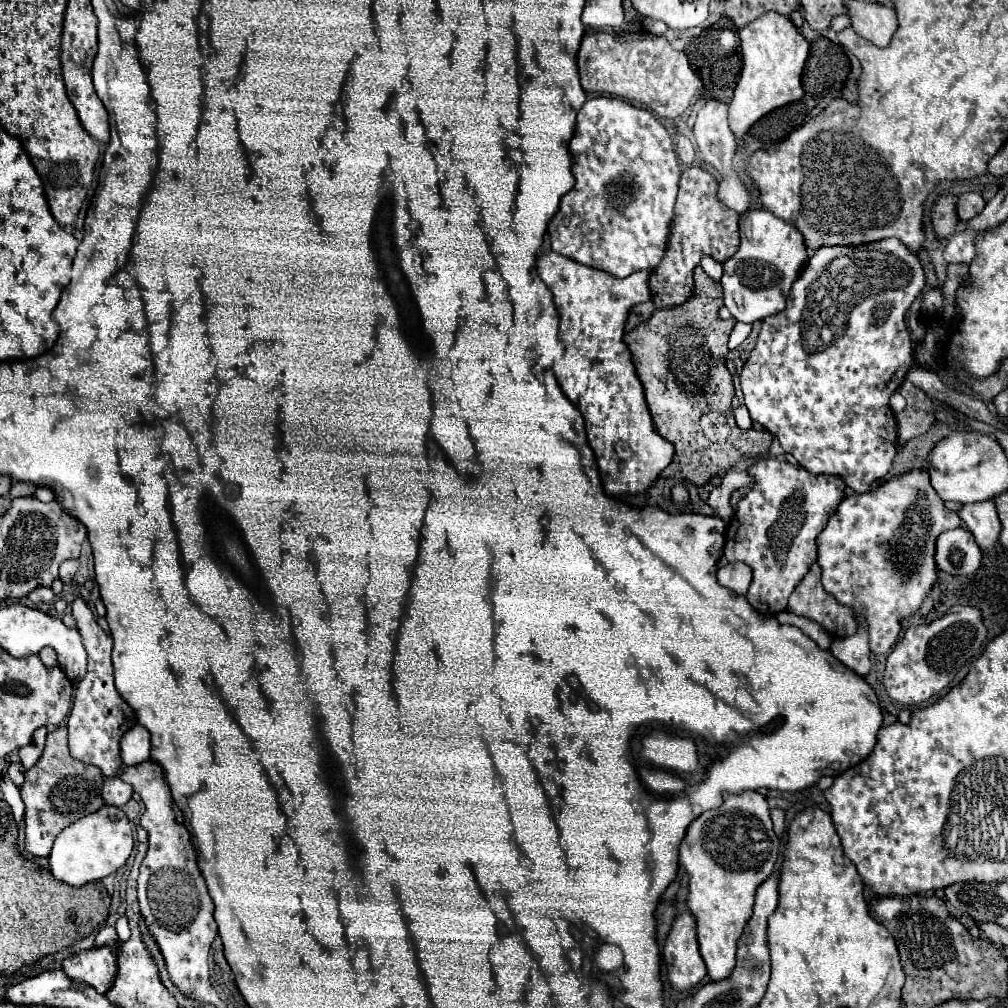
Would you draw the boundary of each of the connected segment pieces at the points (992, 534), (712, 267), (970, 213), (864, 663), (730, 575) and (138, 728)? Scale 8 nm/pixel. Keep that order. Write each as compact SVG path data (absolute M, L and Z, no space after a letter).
M982 501L982 503L972 503L964 505L960 511L960 517L964 519L964 527L972 531L976 537L976 543L980 549L988 555L996 555L998 547L998 537L1000 537L1000 519L996 515L994 501Z
M703 256L700 262L700 266L706 274L714 279L714 281L720 281L723 270L722 270L722 265L715 261L712 257L710 256Z
M962 193L958 199L958 217L962 221L970 221L984 209L986 201L980 193Z
M860 619L860 629L856 631L856 635L834 639L830 651L838 661L842 661L854 673L864 677L870 671L870 649L868 649L868 633L864 621Z
M728 563L718 569L718 583L738 595L746 595L752 583L752 569L744 563Z
M134 725L120 739L120 757L124 765L138 765L150 759L150 733L142 725Z

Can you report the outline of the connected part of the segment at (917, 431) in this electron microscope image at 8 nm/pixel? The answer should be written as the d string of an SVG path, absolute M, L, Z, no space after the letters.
M904 381L900 385L900 393L906 399L906 407L902 413L898 413L898 441L906 443L912 437L918 437L930 429L934 423L934 409L932 399L924 395L918 387L914 387L910 381Z

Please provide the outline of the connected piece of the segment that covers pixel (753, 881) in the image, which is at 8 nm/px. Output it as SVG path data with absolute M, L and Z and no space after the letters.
M758 791L724 795L724 803L696 817L680 845L680 865L690 875L686 905L696 917L700 955L712 981L732 973L736 941L752 915L756 889L774 873L780 839L774 833L770 807Z

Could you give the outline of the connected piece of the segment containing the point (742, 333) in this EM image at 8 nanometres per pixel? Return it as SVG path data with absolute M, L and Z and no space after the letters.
M736 323L734 329L732 329L732 333L730 333L728 347L730 347L730 349L736 349L736 347L738 347L746 337L748 337L750 329L752 329L752 325L748 325L748 323Z

